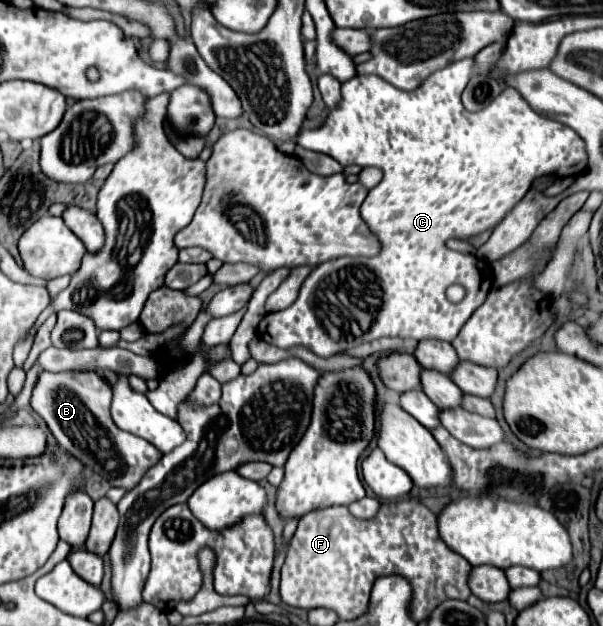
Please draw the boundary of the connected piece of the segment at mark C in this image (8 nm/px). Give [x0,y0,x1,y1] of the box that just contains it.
[259,58,587,358]

